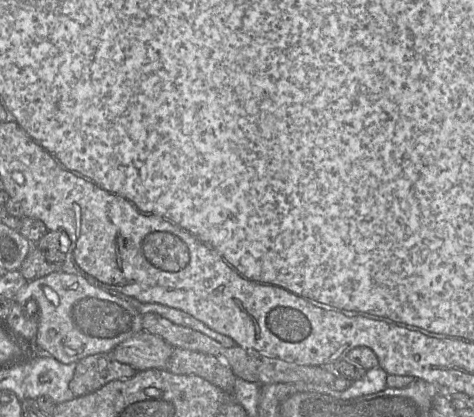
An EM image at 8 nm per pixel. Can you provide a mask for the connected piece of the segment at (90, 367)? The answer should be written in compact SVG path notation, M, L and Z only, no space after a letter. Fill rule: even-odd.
M110 353L90 355L76 363L69 389L75 397L81 397L97 391L111 381L129 379L136 372L132 366L114 360Z

